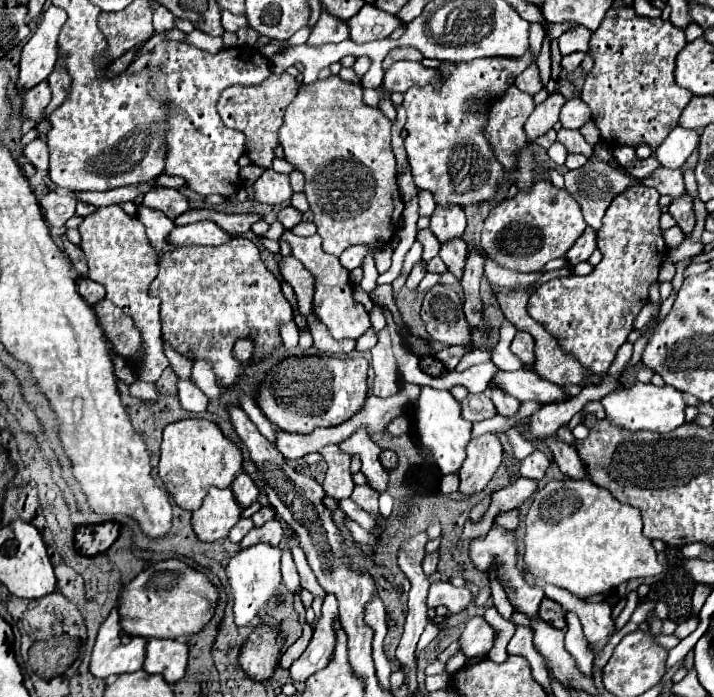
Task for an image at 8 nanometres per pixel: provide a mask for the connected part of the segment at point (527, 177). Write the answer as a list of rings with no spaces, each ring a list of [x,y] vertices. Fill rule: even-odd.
[[[526,53],[520,59],[508,59],[508,57],[486,57],[486,59],[474,59],[470,63],[442,63],[436,71],[442,77],[440,85],[426,85],[426,87],[410,87],[404,93],[404,107],[408,111],[406,119],[406,131],[408,137],[404,139],[410,169],[414,183],[420,191],[430,191],[436,205],[440,207],[468,207],[468,205],[480,205],[484,201],[492,201],[504,181],[510,181],[518,187],[518,191],[530,191],[536,183],[536,161],[534,151],[530,147],[524,147],[516,153],[514,167],[506,173],[504,167],[498,163],[494,149],[490,141],[484,137],[486,127],[486,115],[488,107],[494,99],[500,99],[510,85],[514,85],[514,79],[530,65],[532,57]]]

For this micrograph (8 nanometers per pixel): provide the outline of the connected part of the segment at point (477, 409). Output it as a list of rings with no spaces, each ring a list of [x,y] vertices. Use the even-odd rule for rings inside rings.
[[[476,393],[476,395],[468,395],[462,403],[460,403],[462,415],[468,421],[480,421],[480,419],[488,419],[496,415],[496,407],[492,407],[492,401],[486,393]]]

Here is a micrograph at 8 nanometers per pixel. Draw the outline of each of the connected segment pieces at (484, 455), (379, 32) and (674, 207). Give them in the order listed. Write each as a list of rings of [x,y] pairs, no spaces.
[[[494,433],[472,439],[466,447],[466,459],[458,471],[460,493],[470,497],[486,489],[502,463],[502,445]]]
[[[364,5],[350,21],[348,21],[348,29],[350,29],[350,39],[354,43],[368,43],[368,41],[376,41],[376,39],[386,39],[396,27],[400,27],[400,19],[380,11],[374,5]]]
[[[686,193],[680,199],[674,199],[672,205],[668,207],[670,215],[676,219],[678,227],[684,231],[684,235],[690,235],[694,225],[696,225],[696,217],[694,217],[694,201],[692,197]]]

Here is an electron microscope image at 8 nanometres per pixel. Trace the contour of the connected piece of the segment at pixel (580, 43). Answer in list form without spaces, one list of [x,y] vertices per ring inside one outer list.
[[[576,27],[576,29],[570,29],[566,31],[558,43],[560,43],[560,53],[562,55],[570,55],[574,51],[588,51],[588,41],[590,41],[590,31],[586,27]]]

